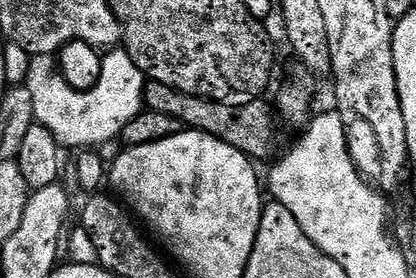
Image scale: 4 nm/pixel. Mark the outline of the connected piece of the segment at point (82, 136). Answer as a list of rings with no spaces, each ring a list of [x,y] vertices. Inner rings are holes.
[[[113,48],[103,55],[100,79],[95,90],[70,88],[59,61],[50,54],[33,54],[29,57],[26,85],[34,99],[36,125],[45,126],[61,148],[68,149],[69,146],[75,152],[85,148],[100,148],[96,146],[111,138],[119,139],[126,124],[130,124],[130,120],[134,120],[134,116],[145,109],[145,76],[123,48]]]

